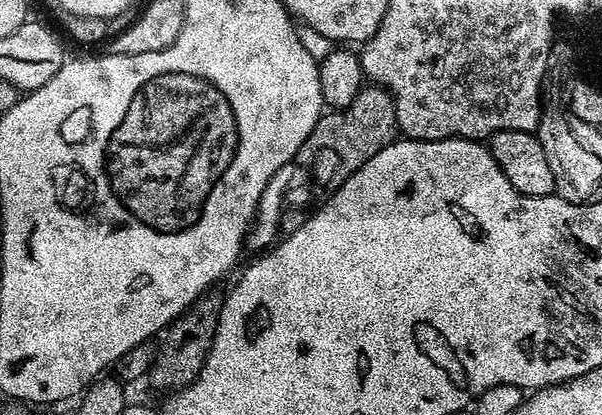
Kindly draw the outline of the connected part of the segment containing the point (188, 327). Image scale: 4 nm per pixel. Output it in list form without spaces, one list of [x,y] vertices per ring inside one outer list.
[[[210,289],[200,295],[180,317],[167,328],[159,346],[156,348],[153,365],[149,368],[148,382],[153,382],[164,393],[172,393],[189,383],[195,381],[195,377],[203,369],[207,361],[207,353],[211,349],[211,341],[215,337],[215,329],[221,312],[222,292]]]

